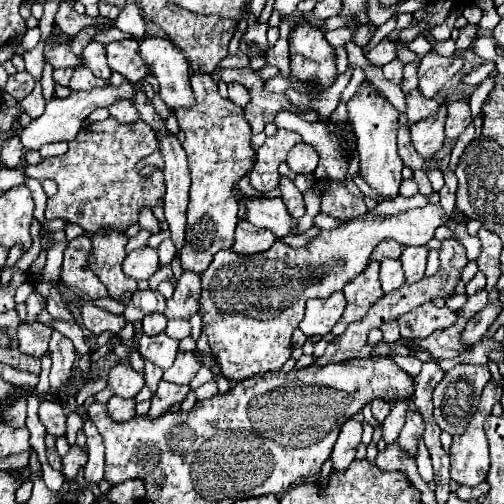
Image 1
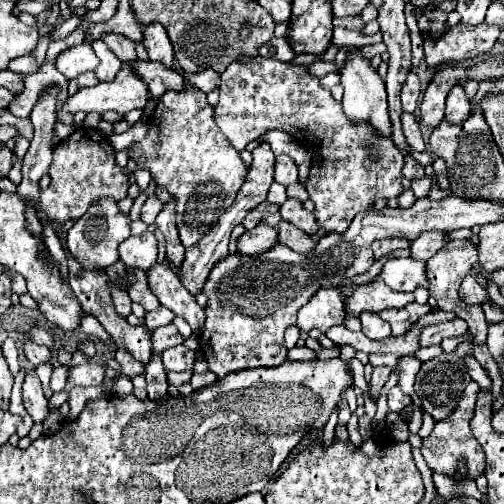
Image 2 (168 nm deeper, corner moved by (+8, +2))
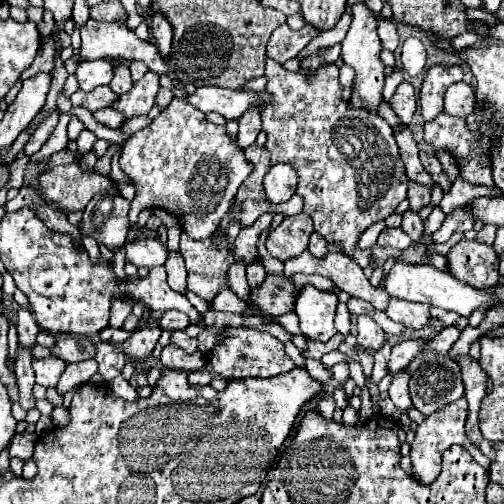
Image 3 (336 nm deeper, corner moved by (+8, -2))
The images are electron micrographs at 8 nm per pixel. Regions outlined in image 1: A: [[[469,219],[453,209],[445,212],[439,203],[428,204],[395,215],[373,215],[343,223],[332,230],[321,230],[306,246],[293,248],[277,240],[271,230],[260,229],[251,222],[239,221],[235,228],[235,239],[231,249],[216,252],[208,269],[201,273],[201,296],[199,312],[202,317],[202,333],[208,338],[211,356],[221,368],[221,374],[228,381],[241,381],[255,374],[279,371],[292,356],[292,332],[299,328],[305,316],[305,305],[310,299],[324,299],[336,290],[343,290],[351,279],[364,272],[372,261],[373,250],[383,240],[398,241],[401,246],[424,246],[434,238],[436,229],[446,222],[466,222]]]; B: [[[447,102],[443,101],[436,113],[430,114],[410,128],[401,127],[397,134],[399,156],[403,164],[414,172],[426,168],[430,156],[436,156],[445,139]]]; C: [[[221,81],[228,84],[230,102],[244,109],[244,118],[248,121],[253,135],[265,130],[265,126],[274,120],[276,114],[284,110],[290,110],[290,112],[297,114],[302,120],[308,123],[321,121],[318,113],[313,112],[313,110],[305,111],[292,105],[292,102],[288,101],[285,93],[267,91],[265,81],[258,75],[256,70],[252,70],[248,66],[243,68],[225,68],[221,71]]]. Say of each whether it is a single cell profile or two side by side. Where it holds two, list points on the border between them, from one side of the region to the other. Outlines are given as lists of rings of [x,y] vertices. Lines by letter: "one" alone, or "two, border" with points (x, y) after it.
A: two, border (276, 239), (267, 249), (257, 253), (243, 254), (231, 249)
B: two, border (409, 128), (413, 148), (427, 162)
C: two, border (228, 84), (231, 81), (236, 81), (247, 89), (249, 100), (242, 108)

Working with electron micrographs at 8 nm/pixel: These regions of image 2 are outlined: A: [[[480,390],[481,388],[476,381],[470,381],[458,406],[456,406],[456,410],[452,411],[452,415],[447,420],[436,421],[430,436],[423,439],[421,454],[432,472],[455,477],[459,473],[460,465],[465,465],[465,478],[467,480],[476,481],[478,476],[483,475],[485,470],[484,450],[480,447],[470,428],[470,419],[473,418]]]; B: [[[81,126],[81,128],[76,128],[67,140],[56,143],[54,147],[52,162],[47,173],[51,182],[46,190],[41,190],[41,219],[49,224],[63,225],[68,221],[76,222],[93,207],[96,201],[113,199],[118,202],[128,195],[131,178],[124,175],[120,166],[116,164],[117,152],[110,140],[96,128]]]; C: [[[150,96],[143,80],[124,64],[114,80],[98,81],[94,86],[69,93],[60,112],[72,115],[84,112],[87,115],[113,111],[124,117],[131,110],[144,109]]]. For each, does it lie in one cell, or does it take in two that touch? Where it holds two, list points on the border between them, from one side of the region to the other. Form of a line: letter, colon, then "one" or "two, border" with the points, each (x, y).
A: one
B: one
C: one

